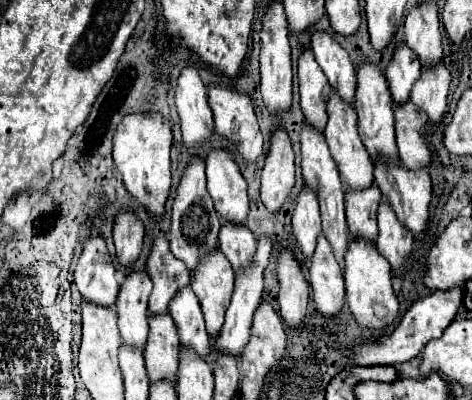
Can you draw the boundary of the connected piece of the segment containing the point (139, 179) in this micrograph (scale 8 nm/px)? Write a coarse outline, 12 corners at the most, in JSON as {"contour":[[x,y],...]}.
{"contour":[[129,114],[113,138],[127,192],[161,220],[171,188],[171,128]]}

